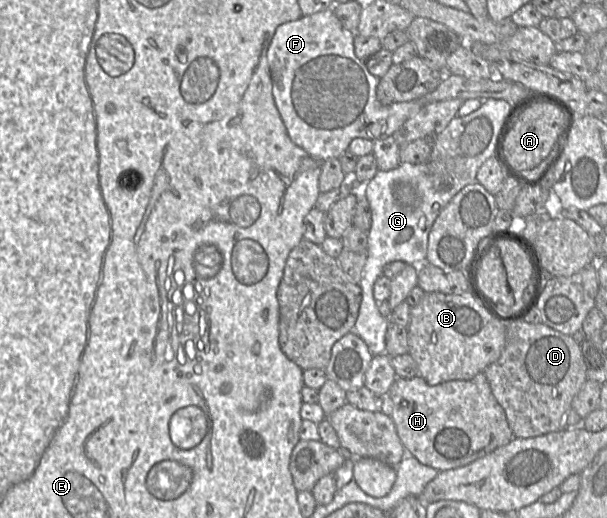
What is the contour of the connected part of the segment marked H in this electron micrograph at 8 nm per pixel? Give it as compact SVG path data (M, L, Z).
M484 372L471 380L451 380L437 385L427 384L420 376L396 377L384 398L386 412L407 453L437 471L466 466L514 438Z

